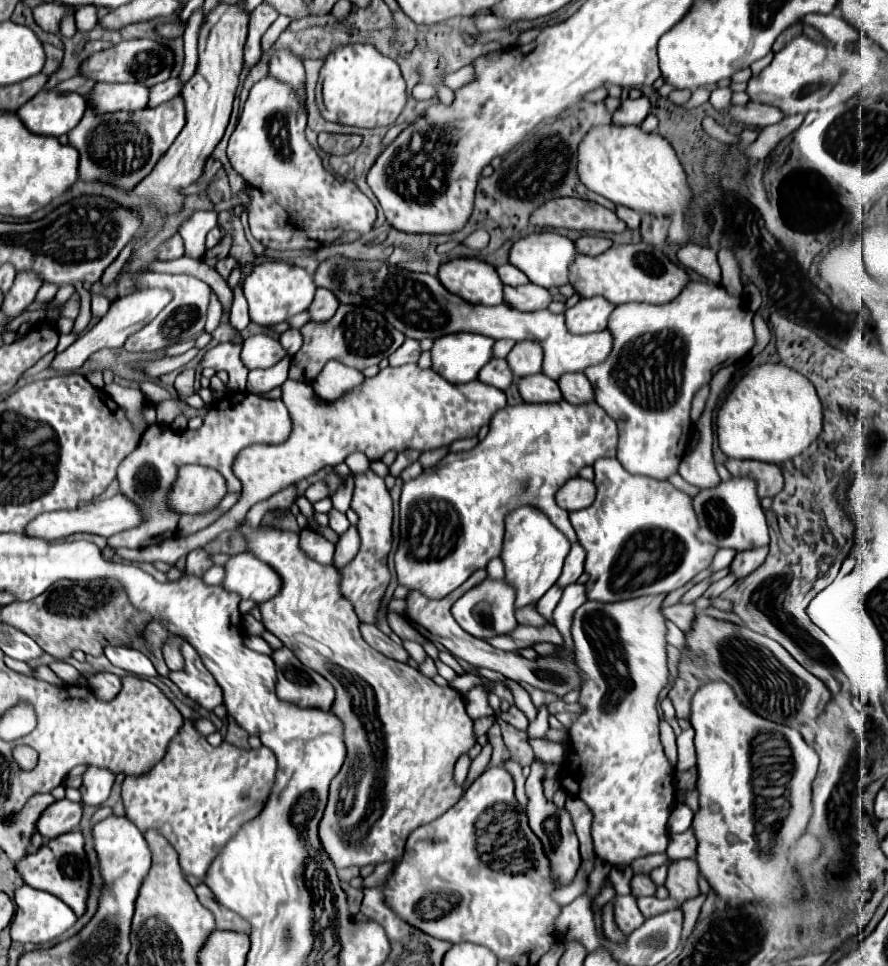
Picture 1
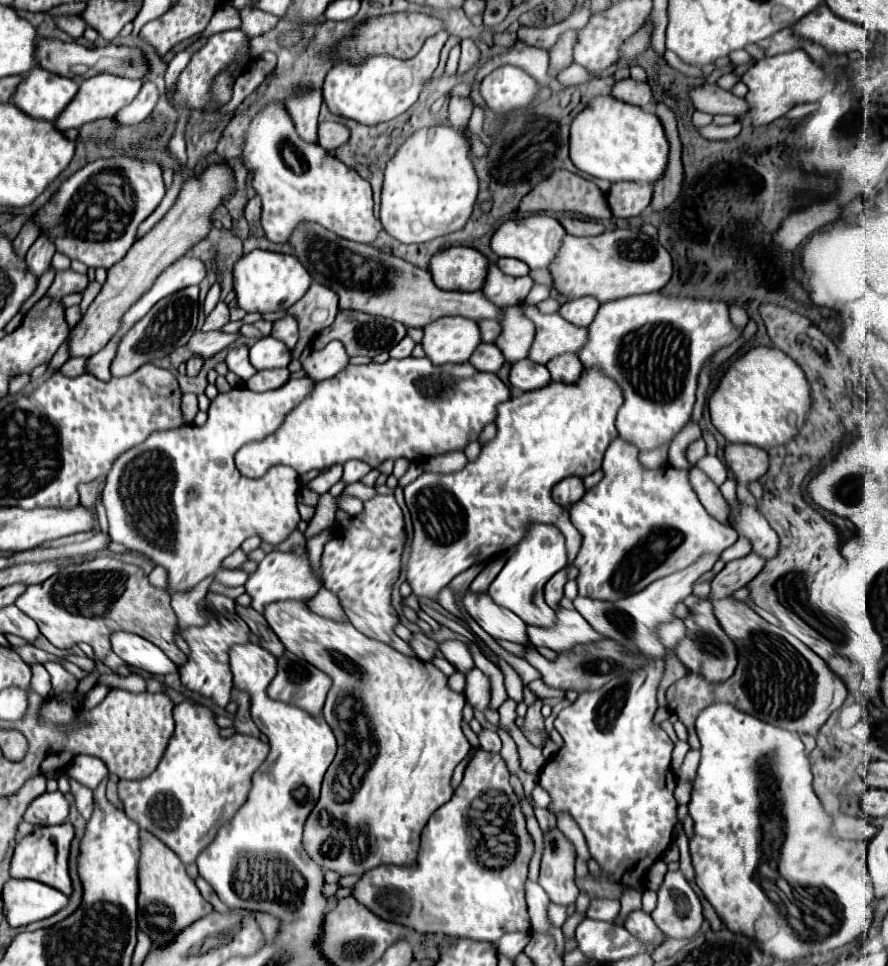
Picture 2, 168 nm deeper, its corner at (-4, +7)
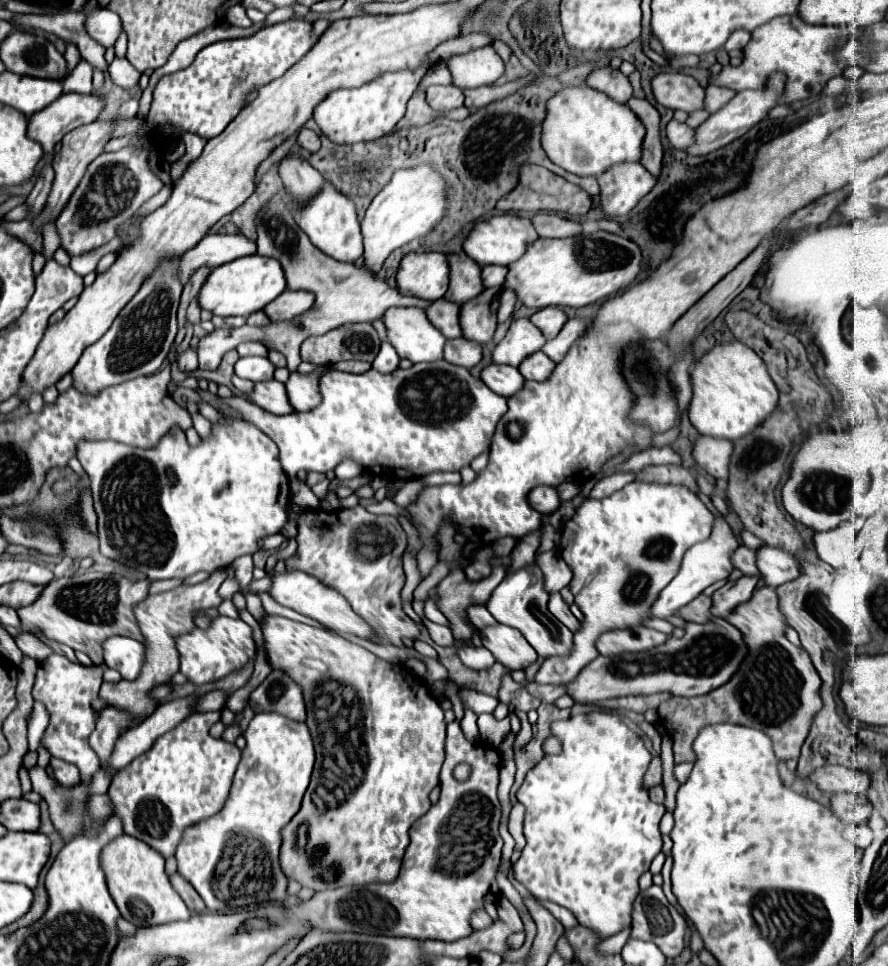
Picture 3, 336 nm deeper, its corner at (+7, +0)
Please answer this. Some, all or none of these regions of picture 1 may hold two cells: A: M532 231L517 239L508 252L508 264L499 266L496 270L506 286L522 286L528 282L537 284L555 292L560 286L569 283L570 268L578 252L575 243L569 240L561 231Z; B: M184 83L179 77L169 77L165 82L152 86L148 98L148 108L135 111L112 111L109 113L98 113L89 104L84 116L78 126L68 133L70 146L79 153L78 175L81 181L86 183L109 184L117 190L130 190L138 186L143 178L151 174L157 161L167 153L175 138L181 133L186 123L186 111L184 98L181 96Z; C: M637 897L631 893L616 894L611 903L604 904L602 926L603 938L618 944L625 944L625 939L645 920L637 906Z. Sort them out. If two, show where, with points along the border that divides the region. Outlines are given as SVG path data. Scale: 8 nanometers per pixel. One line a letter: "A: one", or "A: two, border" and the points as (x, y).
A: two, border (509, 263), (515, 265), (530, 281)
B: two, border (180, 95), (164, 101), (148, 108)
C: two, border (611, 903), (613, 921), (627, 935)

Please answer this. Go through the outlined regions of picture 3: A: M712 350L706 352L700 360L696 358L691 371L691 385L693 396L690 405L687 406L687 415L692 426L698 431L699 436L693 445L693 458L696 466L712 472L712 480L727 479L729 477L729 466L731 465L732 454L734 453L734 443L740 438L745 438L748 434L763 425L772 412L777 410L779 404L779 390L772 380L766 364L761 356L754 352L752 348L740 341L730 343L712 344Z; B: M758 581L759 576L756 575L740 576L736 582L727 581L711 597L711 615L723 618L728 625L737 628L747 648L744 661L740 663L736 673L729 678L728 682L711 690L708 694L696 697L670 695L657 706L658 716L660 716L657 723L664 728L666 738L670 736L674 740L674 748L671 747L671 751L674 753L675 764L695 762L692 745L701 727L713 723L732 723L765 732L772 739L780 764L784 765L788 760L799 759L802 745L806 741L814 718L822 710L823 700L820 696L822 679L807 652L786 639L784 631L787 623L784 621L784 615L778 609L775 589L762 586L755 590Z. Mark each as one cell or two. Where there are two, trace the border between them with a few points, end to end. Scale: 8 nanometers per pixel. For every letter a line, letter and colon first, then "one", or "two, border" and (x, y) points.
A: two, border (699, 435), (725, 438), (732, 443)
B: two, border (755, 590), (750, 597), (739, 603), (723, 618)

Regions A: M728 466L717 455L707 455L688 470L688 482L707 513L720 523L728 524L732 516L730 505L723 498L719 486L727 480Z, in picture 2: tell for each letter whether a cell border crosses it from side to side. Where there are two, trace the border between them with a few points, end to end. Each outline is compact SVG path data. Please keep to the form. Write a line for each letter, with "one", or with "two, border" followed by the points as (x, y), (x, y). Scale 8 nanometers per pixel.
A: two, border (695, 466), (700, 468), (718, 486)

